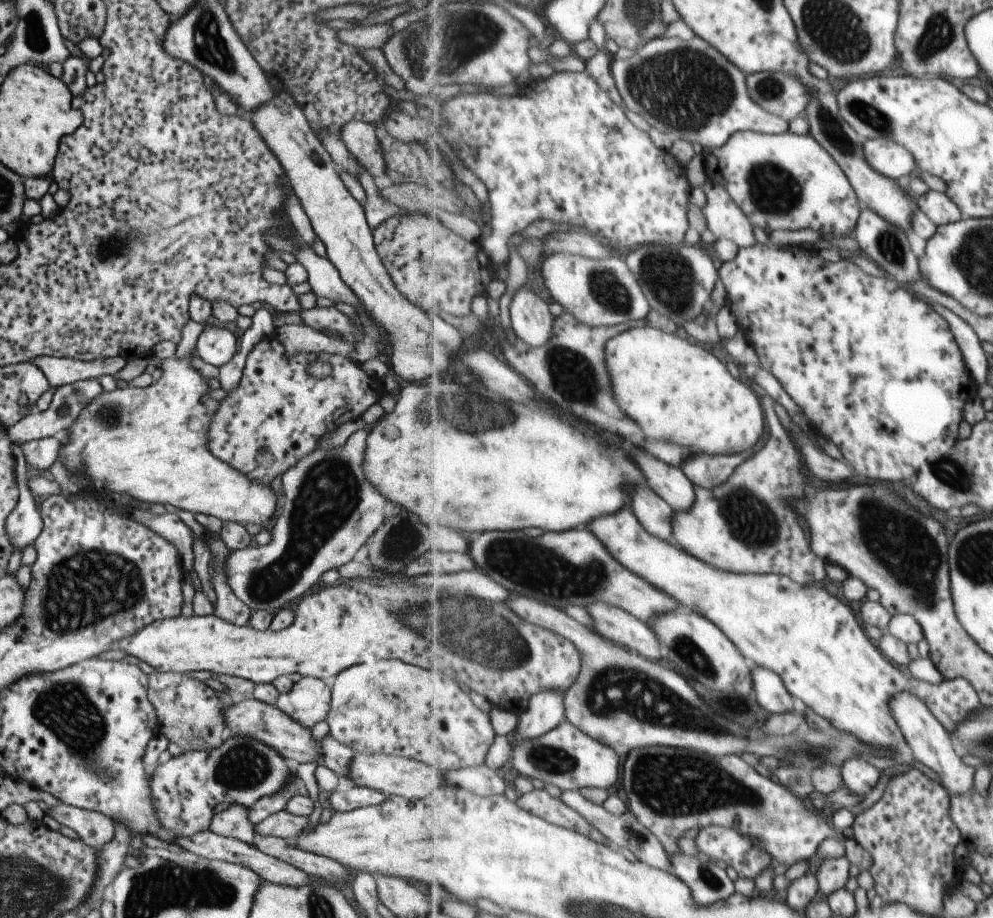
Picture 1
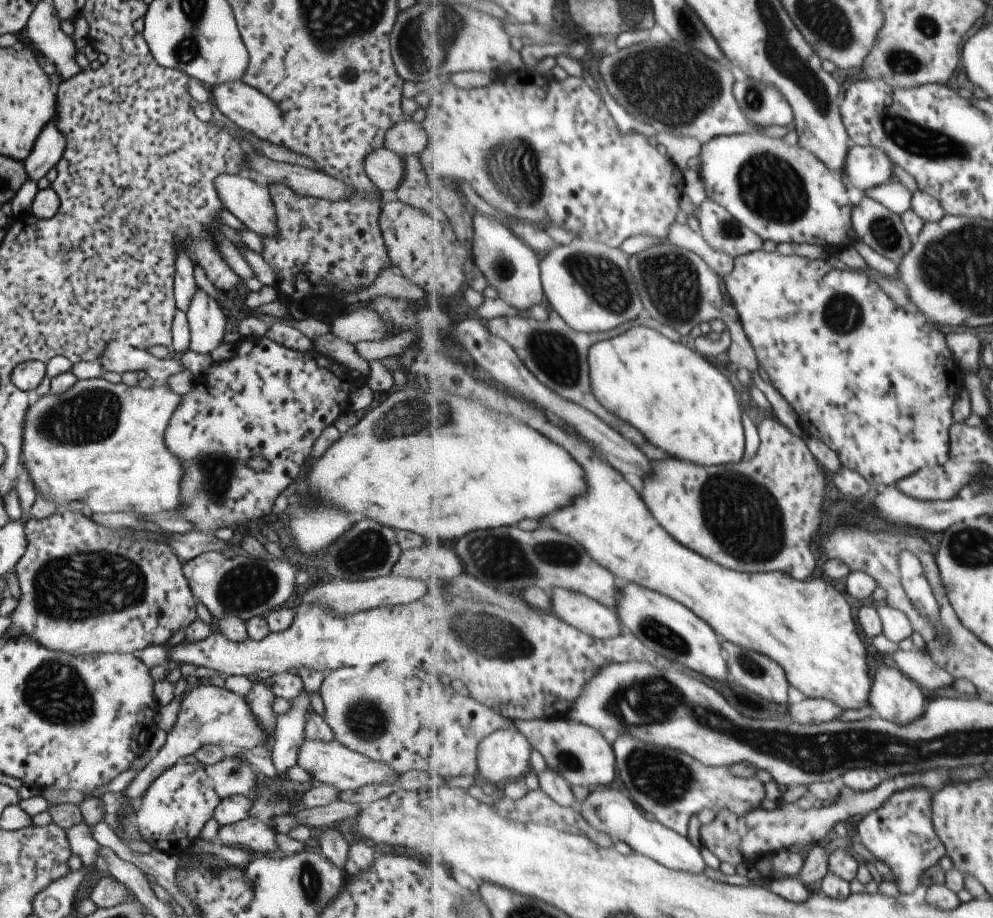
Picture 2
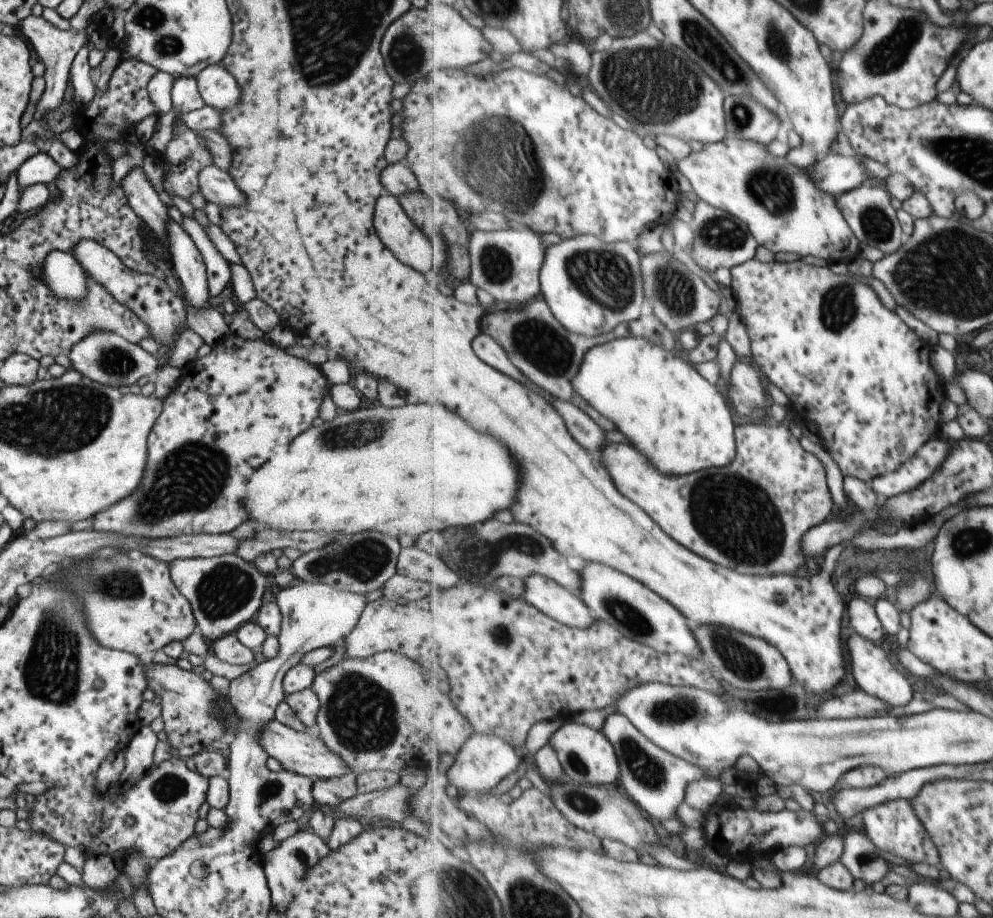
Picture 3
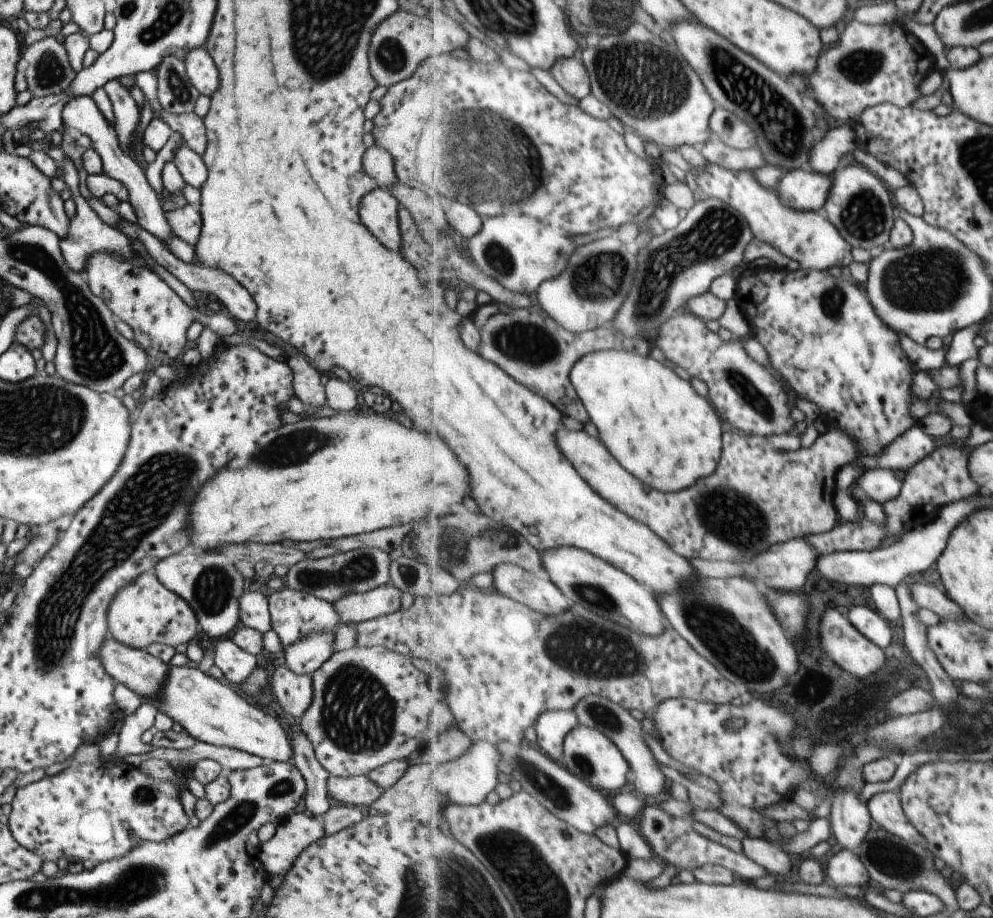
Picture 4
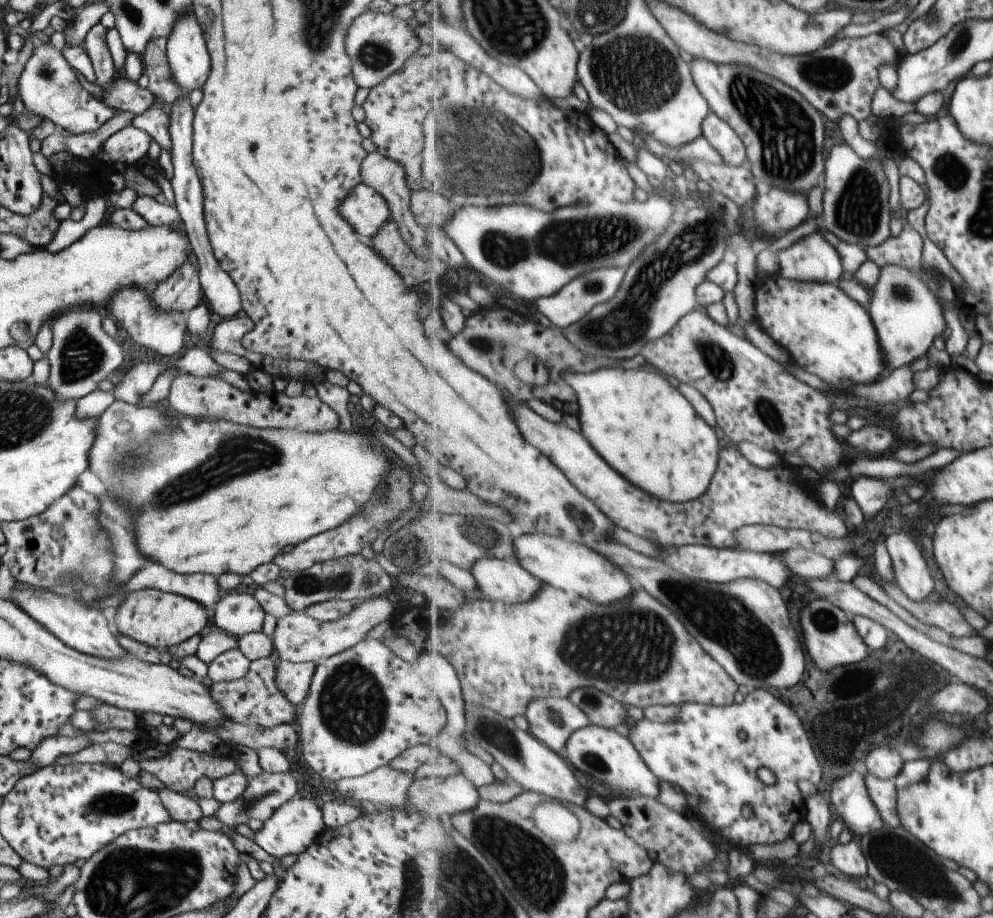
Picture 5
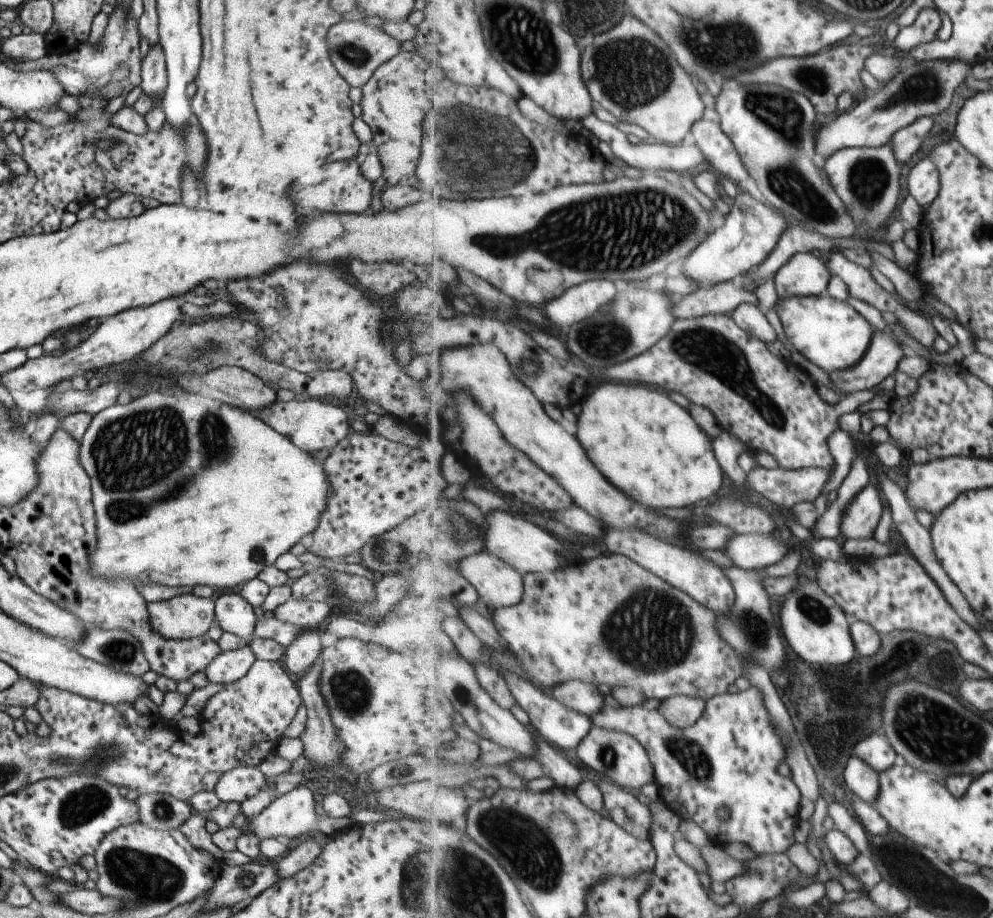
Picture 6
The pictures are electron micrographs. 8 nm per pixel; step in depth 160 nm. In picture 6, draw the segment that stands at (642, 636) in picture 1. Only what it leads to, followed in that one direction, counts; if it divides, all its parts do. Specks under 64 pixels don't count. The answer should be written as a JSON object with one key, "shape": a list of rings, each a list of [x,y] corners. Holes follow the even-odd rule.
{"shape":[[[493,552],[465,557],[459,562],[457,570],[475,586],[480,598],[489,607],[511,607],[523,601],[527,578]]]}

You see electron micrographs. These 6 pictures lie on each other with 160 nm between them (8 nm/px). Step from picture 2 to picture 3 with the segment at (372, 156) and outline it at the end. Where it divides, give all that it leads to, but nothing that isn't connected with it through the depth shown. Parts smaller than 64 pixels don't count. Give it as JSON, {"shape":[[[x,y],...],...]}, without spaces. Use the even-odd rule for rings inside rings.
{"shape":[[[404,162],[386,164],[385,168],[379,173],[378,179],[383,193],[387,195],[398,197],[399,195],[419,192],[416,178]]]}

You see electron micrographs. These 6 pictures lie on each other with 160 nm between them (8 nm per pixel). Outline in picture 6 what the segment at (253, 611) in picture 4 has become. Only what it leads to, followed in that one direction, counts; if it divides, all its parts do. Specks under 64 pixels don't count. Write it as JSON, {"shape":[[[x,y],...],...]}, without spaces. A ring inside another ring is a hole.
{"shape":[[[221,594],[215,600],[214,621],[217,621],[222,631],[239,636],[246,644],[249,644],[257,622],[252,607],[239,594]]]}

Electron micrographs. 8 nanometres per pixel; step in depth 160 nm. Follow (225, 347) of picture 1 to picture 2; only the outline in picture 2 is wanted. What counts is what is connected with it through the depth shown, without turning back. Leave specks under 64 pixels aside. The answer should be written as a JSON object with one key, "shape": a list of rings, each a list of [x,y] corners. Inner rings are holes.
{"shape":[[[195,287],[184,313],[190,334],[189,350],[209,354],[220,344],[225,332],[225,315],[220,306],[201,288]]]}

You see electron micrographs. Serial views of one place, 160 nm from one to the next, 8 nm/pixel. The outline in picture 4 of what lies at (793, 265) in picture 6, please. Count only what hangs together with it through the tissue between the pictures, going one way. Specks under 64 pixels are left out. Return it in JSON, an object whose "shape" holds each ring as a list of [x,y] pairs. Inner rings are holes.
{"shape":[[[661,149],[660,157],[667,163],[672,163],[679,167],[683,172],[690,172],[694,174],[695,182],[697,186],[707,194],[707,198],[715,197],[719,200],[728,202],[731,206],[734,206],[751,225],[753,234],[755,237],[760,238],[760,242],[768,242],[776,248],[780,253],[785,256],[796,260],[805,270],[818,270],[827,271],[831,266],[851,266],[854,261],[854,254],[852,253],[853,247],[841,236],[839,229],[833,226],[830,219],[827,218],[826,210],[823,208],[820,211],[801,211],[786,207],[780,199],[780,193],[778,192],[778,186],[774,190],[765,190],[761,188],[761,184],[755,180],[753,172],[751,170],[734,171],[724,166],[719,166],[708,162],[708,166],[705,168],[704,173],[697,173],[687,162],[687,159],[681,154],[678,149]]]}

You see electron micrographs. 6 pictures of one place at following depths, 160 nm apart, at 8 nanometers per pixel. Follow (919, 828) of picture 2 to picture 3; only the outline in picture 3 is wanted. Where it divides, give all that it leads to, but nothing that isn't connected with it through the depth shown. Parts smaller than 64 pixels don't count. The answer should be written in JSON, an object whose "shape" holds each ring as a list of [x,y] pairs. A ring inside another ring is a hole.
{"shape":[[[888,800],[883,804],[864,810],[862,820],[864,822],[863,830],[882,851],[891,852],[910,861],[927,862],[939,866],[938,848],[909,800]]]}

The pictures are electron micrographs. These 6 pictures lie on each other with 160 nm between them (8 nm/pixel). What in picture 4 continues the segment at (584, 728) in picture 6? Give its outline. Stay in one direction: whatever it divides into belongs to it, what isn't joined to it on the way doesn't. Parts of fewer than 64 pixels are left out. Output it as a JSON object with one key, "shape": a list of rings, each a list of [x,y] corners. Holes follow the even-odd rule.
{"shape":[[[546,710],[540,714],[536,722],[536,744],[545,754],[562,762],[564,757],[564,740],[579,725],[580,720],[574,710]]]}

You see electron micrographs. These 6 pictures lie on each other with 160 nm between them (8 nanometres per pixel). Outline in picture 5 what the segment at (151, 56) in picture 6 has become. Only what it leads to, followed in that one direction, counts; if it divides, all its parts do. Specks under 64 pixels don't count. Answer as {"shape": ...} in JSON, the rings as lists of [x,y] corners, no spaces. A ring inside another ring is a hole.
{"shape":[[[153,96],[151,106],[143,114],[131,118],[130,128],[149,134],[149,137],[159,145],[159,148],[169,154],[169,150],[171,150],[171,140],[169,140],[169,130],[167,130],[169,122],[163,112],[163,106],[167,106],[167,104],[163,104],[161,98]]]}

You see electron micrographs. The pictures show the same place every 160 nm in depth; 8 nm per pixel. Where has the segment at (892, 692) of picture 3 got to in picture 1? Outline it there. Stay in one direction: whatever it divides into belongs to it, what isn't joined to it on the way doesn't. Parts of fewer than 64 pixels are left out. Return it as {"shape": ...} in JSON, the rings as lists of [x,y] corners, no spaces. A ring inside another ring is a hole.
{"shape":[[[901,691],[890,700],[890,709],[894,719],[906,738],[906,744],[913,752],[914,758],[936,772],[943,786],[956,793],[972,793],[975,769],[963,764],[961,754],[956,750],[954,740],[948,730],[939,722],[929,705],[911,691]]]}

